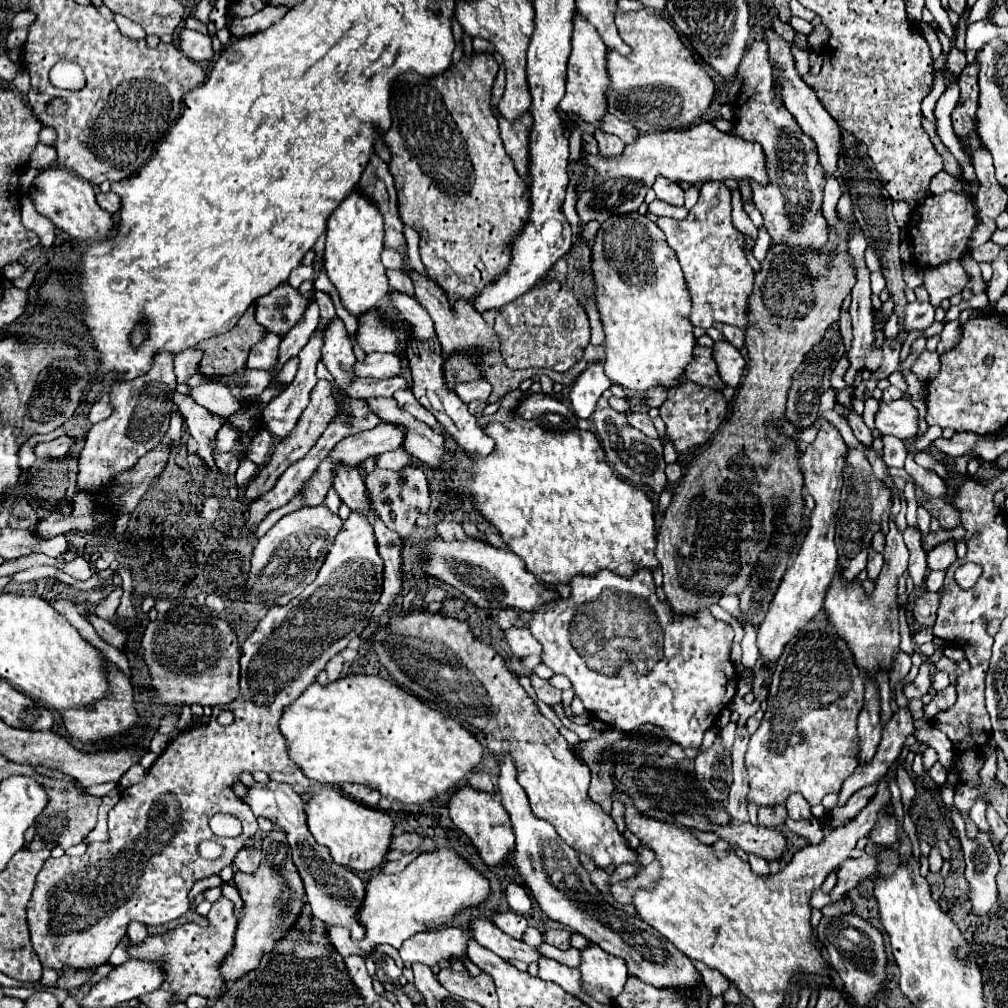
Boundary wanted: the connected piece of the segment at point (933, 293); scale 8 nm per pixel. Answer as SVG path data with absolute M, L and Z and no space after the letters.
M951 261L937 265L935 269L925 269L923 285L931 297L929 303L933 307L939 307L943 299L949 299L963 291L963 287L967 285L967 275L961 267L961 261Z

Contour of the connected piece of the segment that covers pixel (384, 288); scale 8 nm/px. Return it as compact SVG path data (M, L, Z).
M353 191L329 217L325 229L325 271L329 281L335 285L339 293L341 305L353 315L361 317L363 313L371 311L377 301L381 301L389 293L389 283L385 275L385 267L381 263L381 249L383 249L383 217L371 201L359 197Z

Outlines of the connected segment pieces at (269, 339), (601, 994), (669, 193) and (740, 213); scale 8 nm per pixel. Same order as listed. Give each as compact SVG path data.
M267 331L265 337L251 347L249 357L247 357L247 367L255 367L255 369L271 369L271 365L275 365L277 357L279 357L279 343L281 339Z
M591 943L581 951L581 975L583 989L599 1003L609 1005L623 991L627 981L625 961L621 957L605 953L599 945Z
M657 177L657 181L653 183L653 191L657 193L657 199L669 205L683 205L685 191L679 189L679 185L675 185L673 181L667 181L665 177Z
M731 189L731 219L733 219L733 227L745 235L751 235L753 239L757 239L757 227L751 223L751 219L747 217L747 213L743 211L743 203L741 203L741 193L737 189Z

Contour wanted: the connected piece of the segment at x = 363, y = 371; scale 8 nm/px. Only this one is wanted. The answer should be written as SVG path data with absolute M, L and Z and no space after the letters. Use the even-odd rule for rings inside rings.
M369 353L365 361L357 361L353 367L355 377L387 379L401 373L401 359L395 353Z

